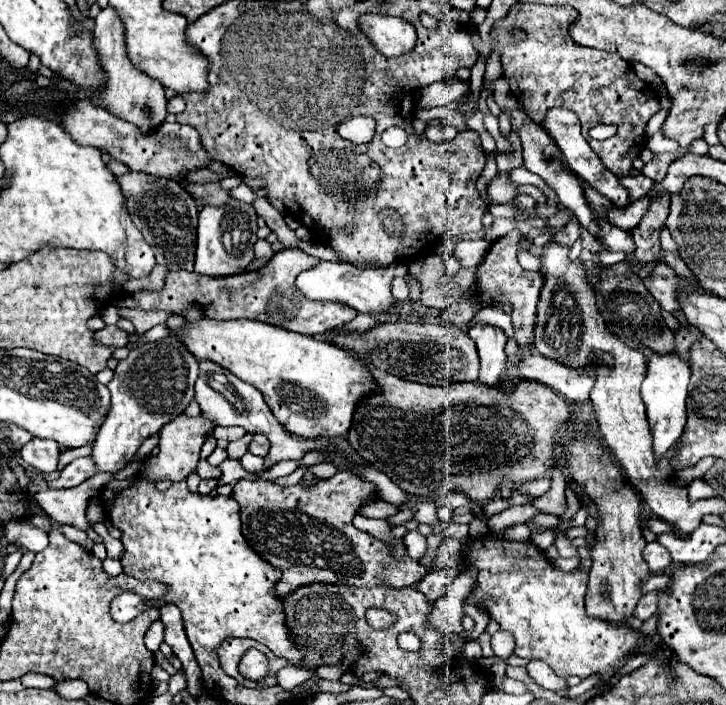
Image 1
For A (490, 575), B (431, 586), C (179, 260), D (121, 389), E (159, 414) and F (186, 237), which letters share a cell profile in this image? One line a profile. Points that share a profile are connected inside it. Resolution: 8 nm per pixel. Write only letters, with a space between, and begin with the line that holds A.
A
B
C F
D E

